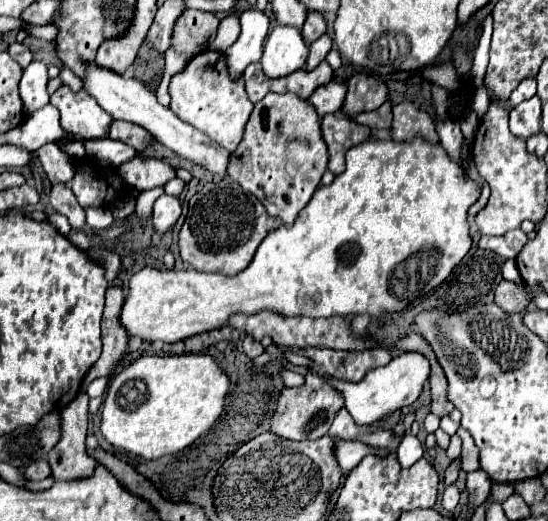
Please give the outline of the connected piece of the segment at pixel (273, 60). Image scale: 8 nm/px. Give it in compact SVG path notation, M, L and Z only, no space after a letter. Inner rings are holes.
M278 25L270 31L264 43L264 53L260 63L262 63L264 75L274 79L302 69L306 63L306 57L308 57L308 47L300 31L294 27Z

